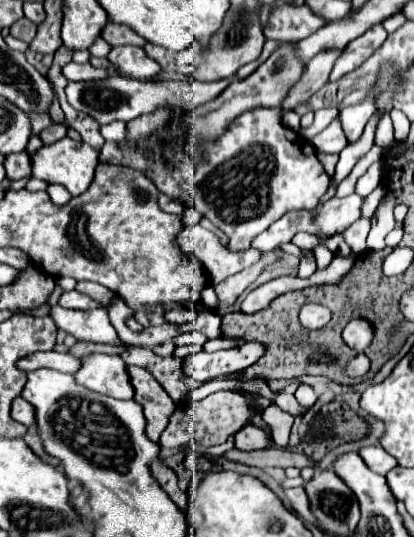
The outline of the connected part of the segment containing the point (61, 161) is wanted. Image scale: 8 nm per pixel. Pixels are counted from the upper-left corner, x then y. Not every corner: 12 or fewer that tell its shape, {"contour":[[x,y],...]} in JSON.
{"contour":[[64,137],[30,155],[32,177],[84,193],[98,151]]}

